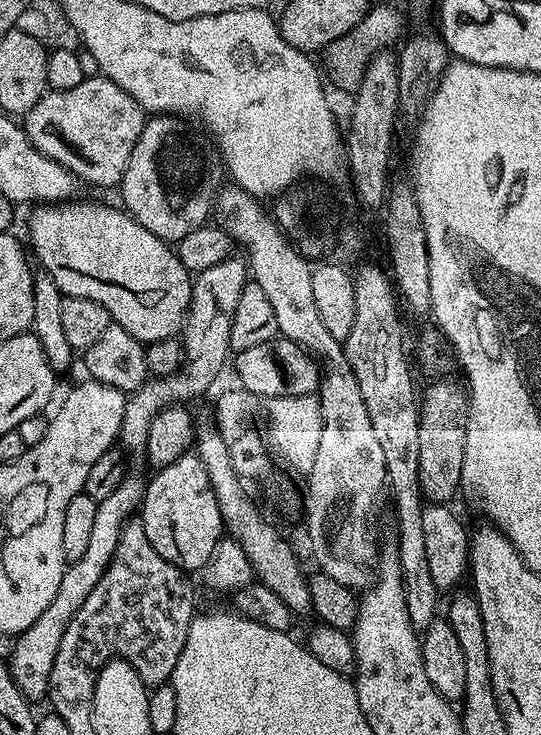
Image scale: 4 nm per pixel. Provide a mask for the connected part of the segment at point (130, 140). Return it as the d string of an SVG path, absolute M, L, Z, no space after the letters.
M103 74L95 75L89 75L81 84L74 86L74 90L45 92L44 97L23 117L22 127L38 151L67 168L77 181L84 183L85 180L88 184L108 188L111 184L112 187L119 185L124 176L126 166L130 162L130 154L144 129L146 113L139 102L130 98L126 90L122 90L122 86L118 86Z

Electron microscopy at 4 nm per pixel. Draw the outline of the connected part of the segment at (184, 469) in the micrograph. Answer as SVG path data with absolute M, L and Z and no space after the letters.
M195 451L186 453L170 466L155 469L151 474L153 476L144 485L139 523L144 525L150 546L154 546L166 562L189 574L195 573L195 568L203 569L211 564L226 532L214 486L210 486L210 474L206 474L206 466L202 466L202 458Z

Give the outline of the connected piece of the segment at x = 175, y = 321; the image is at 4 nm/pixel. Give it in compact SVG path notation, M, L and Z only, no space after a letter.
M45 202L31 209L27 243L35 263L44 267L41 269L60 287L65 297L73 296L98 302L99 306L104 306L108 311L111 323L122 326L126 334L134 334L134 338L138 338L141 344L147 346L159 340L179 337L184 322L188 319L193 277L186 266L182 266L175 251L165 241L150 234L150 230L146 230L146 226L128 215L123 207L76 203Z

